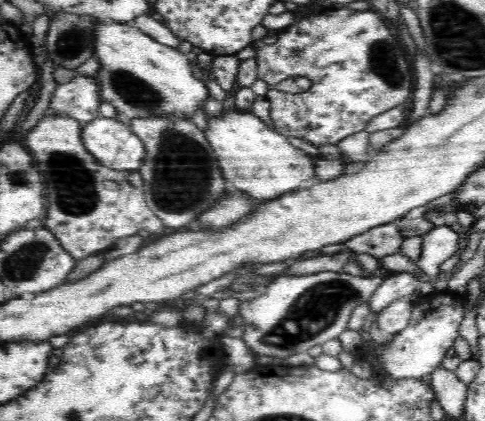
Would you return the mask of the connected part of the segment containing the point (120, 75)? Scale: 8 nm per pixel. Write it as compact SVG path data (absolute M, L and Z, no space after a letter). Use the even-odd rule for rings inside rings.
M132 21L125 23L115 23L115 22L99 22L94 26L94 54L95 58L99 60L99 69L97 70L95 77L98 81L100 88L100 100L105 103L111 103L117 109L117 112L124 117L131 119L173 119L175 121L177 117L167 117L167 114L183 114L183 116L191 116L195 112L195 108L199 108L205 98L207 98L207 86L193 76L191 71L191 66L189 66L189 56L185 53L181 53L178 49L173 52L171 47L165 46L164 44L159 44L155 42L150 36L147 36L142 30L139 30Z

